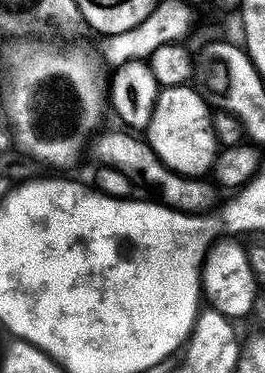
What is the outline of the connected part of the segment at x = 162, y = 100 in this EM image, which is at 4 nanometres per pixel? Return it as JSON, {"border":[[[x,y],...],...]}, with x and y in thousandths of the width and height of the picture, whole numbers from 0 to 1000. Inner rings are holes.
{"border":[[[725,233],[619,239],[589,268],[574,327],[551,349],[555,375],[611,437],[694,475],[766,477],[804,461],[823,429],[808,303],[804,295],[785,295],[789,273],[774,271]]]}

